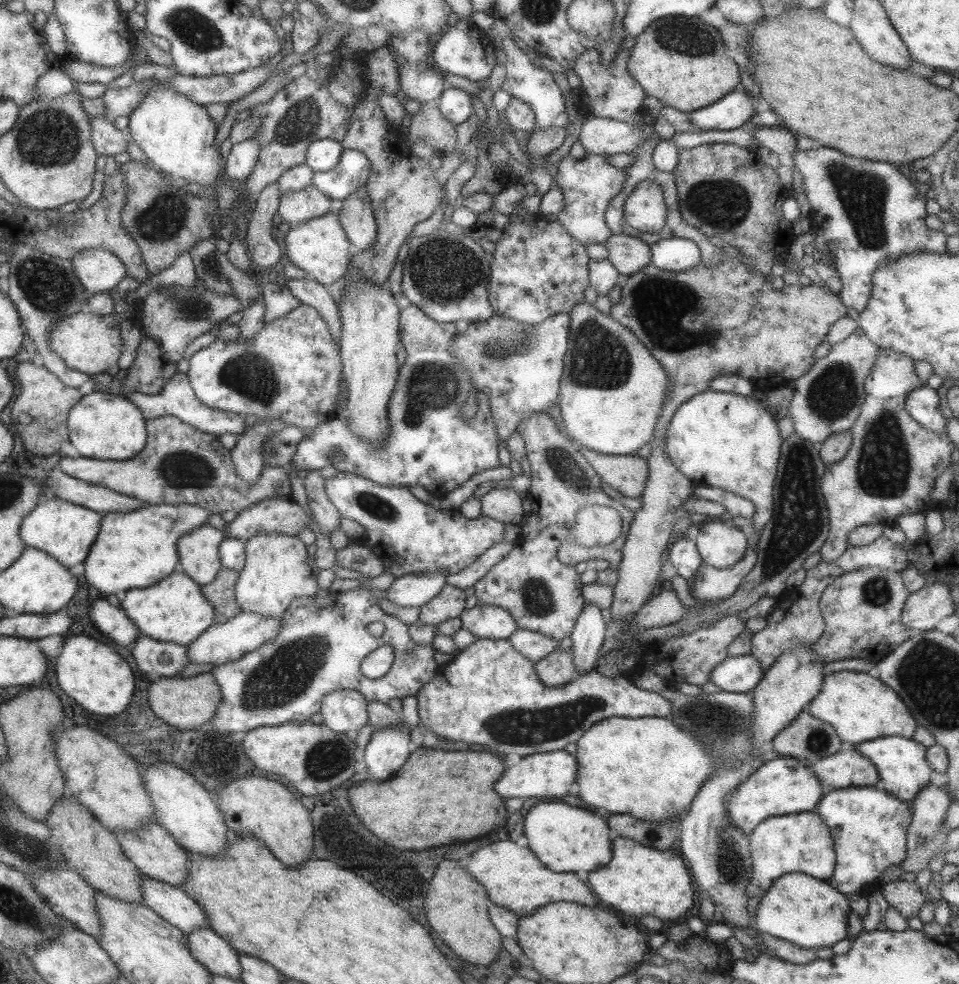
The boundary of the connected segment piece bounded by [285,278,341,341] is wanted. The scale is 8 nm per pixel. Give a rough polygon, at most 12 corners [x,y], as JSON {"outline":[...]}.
{"outline":[[289,279],[298,303],[315,308],[329,333],[340,341],[339,307],[322,284]]}

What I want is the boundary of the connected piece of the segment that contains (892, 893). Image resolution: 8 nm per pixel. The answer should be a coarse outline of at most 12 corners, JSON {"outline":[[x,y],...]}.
{"outline":[[901,879],[879,890],[906,919],[917,916],[925,902],[919,887]]}

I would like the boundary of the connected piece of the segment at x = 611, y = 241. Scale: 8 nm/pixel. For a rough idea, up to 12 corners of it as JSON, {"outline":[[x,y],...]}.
{"outline":[[612,235],[606,259],[623,278],[651,260],[650,245],[633,236]]}

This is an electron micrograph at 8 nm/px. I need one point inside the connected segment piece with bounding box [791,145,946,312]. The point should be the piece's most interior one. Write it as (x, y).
(873, 213)

